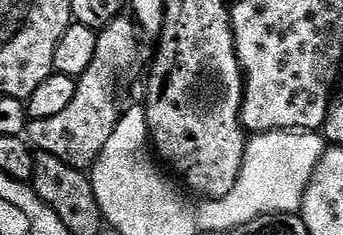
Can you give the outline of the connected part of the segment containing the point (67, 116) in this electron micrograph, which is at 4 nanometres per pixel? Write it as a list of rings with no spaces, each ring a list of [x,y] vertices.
[[[126,16],[114,18],[98,30],[96,56],[92,56],[92,64],[77,79],[78,87],[76,96],[72,96],[72,104],[56,116],[35,118],[29,123],[28,141],[35,151],[56,156],[64,160],[64,164],[83,172],[93,167],[118,123],[118,85],[138,58],[138,42],[134,37],[139,37],[139,34],[139,27]]]

